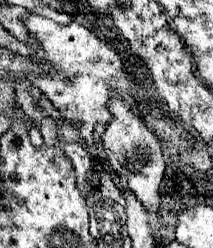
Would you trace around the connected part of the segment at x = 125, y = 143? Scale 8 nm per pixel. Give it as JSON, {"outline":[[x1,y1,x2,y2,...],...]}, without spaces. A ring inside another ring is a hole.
{"outline":[[117,94,111,96,109,110,113,112,115,120,107,124,107,130,101,136,107,160,111,168,117,172,117,176,121,176,123,184,137,196,137,200,141,200,145,210,149,214,157,214,161,206,159,186,163,182,163,170,165,170,165,162,161,156,161,144,157,144,155,134,143,124,143,120,133,112,133,108,125,100,121,100,121,96]]}

